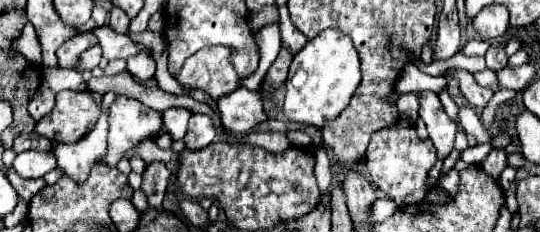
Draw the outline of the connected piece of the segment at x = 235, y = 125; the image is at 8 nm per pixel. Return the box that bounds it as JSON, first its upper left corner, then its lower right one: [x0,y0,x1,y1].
[218,87,268,137]

